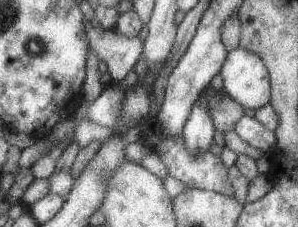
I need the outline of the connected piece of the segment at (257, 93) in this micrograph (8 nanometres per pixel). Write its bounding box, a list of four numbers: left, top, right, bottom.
[219,46,269,110]

